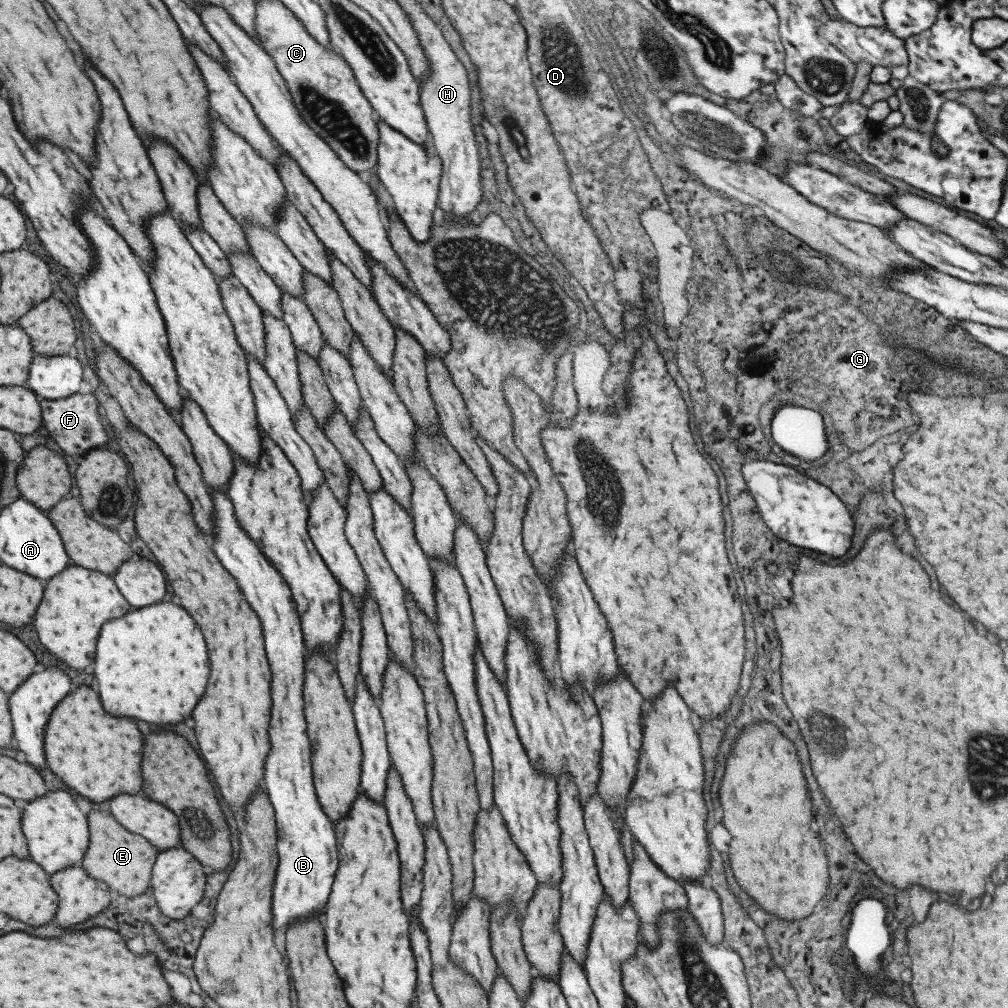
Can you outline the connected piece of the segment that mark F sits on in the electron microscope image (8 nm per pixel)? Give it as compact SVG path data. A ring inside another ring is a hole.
M74 392L64 399L45 400L39 399L42 425L47 429L47 434L60 448L61 453L67 456L81 458L85 453L99 448L107 448L109 440L103 424L97 417L97 400L93 394L80 394Z

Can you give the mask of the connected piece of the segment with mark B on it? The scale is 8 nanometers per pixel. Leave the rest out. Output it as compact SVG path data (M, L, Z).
M209 489L213 503L213 552L231 578L237 580L245 600L259 619L263 637L263 648L270 668L270 717L267 727L269 750L264 758L264 771L261 784L274 810L276 824L276 854L278 865L274 872L271 899L271 926L273 930L296 923L309 915L322 913L328 899L330 888L337 870L338 858L336 840L332 822L320 807L315 796L312 783L312 768L310 765L310 746L306 735L306 722L303 714L302 688L304 681L304 640L301 632L299 615L295 608L290 588L283 578L275 572L271 563L251 540L237 526L230 498L223 491Z

